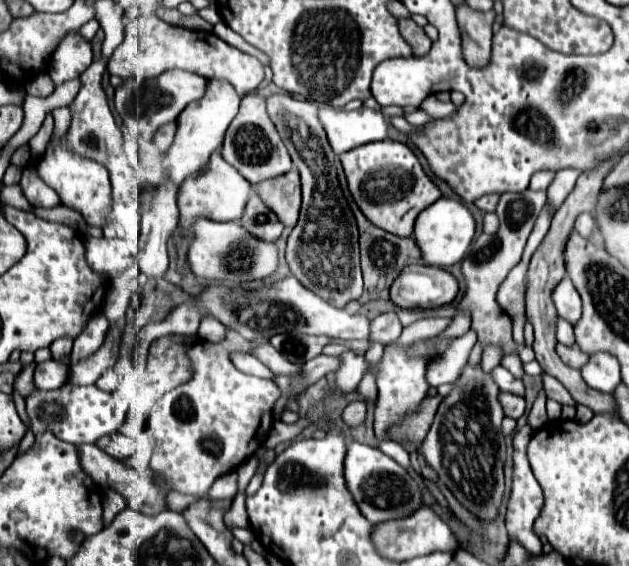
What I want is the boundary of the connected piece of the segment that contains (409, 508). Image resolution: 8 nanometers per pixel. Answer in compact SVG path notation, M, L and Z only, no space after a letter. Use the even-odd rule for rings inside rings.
M350 442L346 448L344 480L362 516L370 520L372 524L394 520L394 518L404 518L412 514L416 508L420 508L422 504L422 490L410 478L410 474L400 464L396 464L392 458L382 454L378 448L372 448L360 442Z

